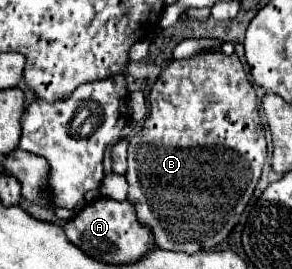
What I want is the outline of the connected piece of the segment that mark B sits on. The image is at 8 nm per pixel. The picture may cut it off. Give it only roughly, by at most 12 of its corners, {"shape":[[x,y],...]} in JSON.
{"shape":[[239,57],[175,59],[129,139],[159,249],[227,239],[267,155]]}

